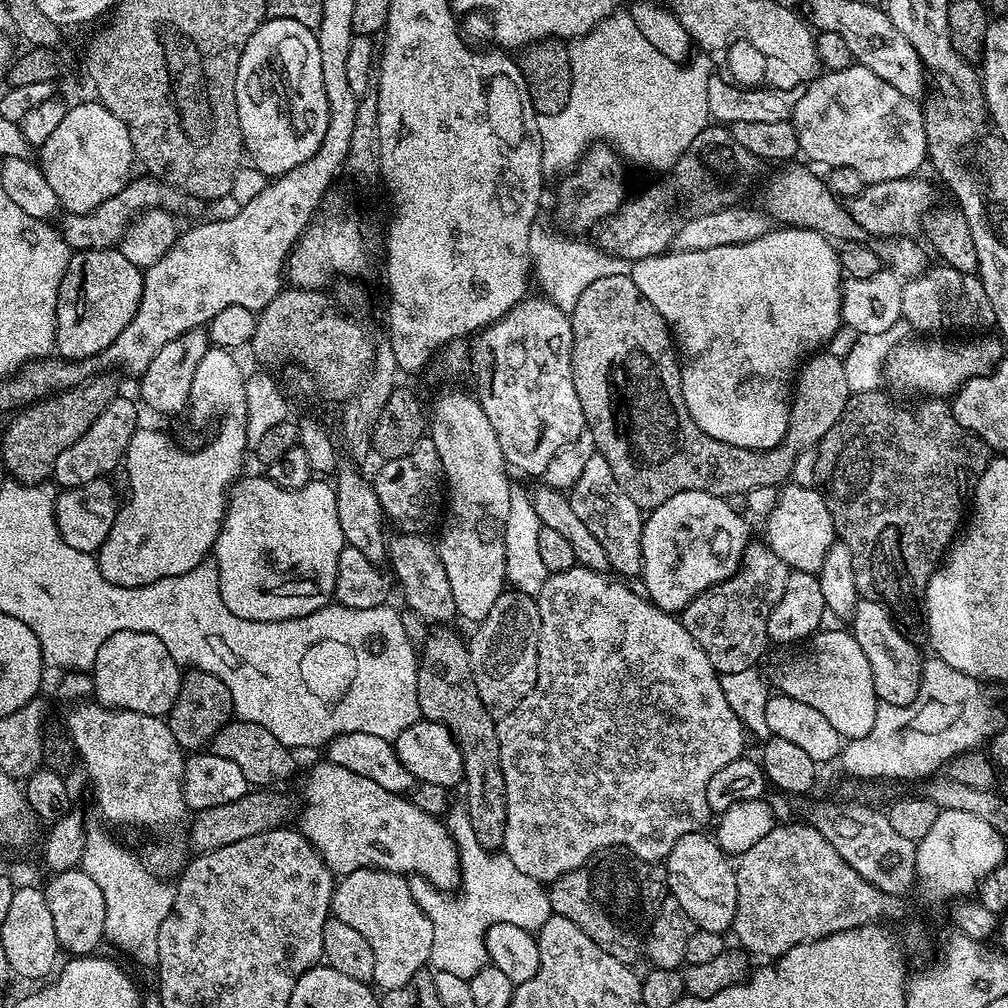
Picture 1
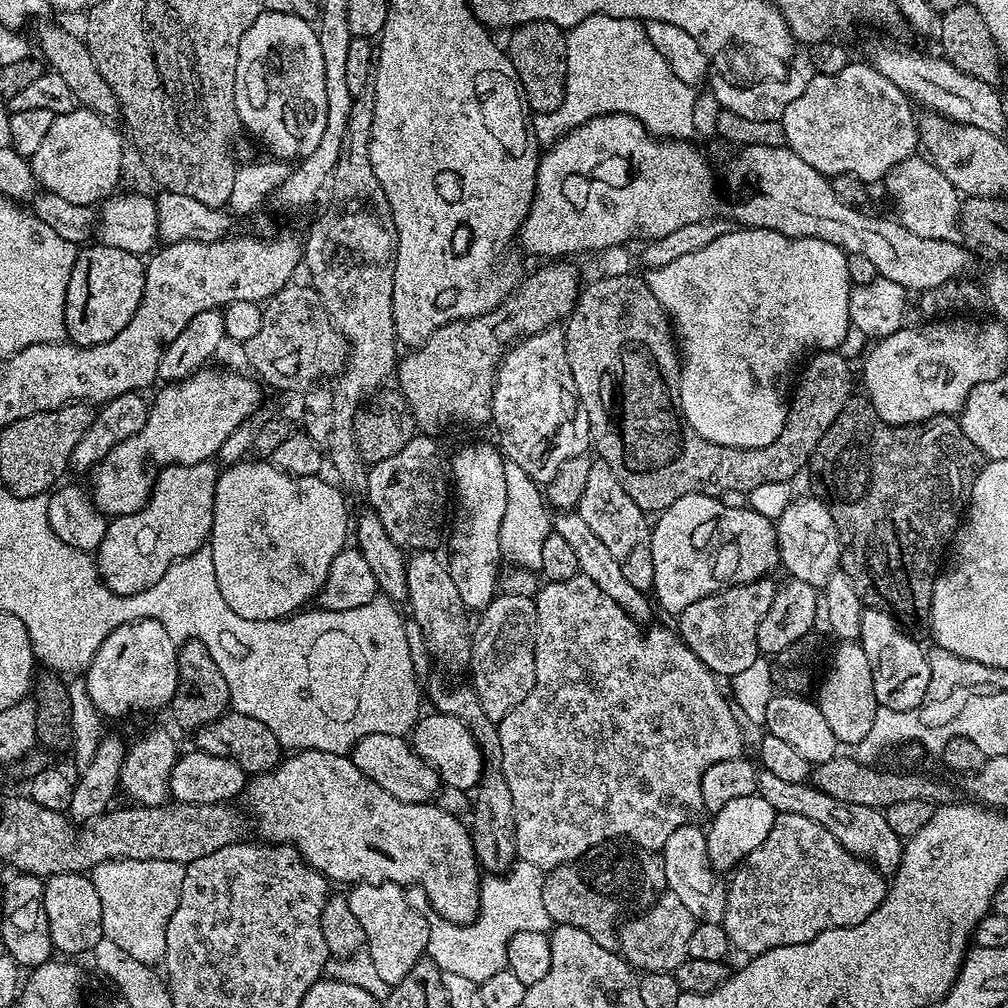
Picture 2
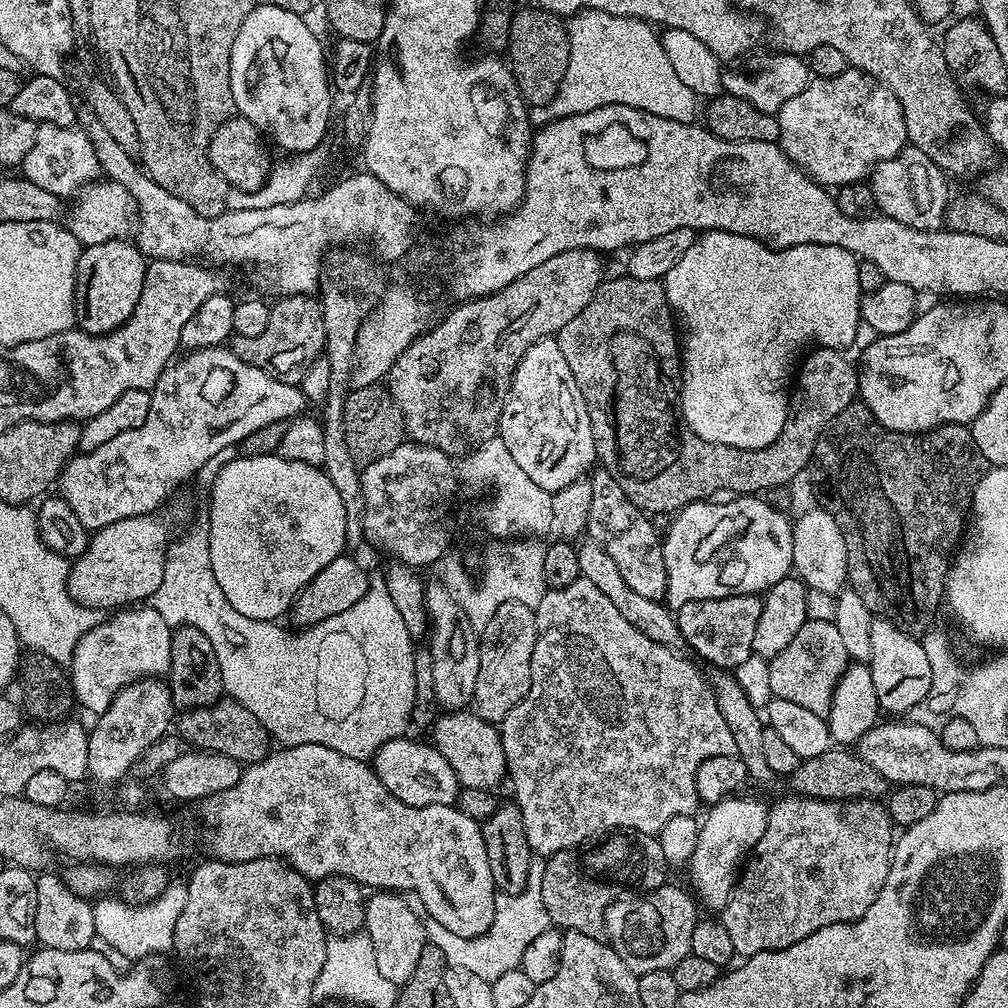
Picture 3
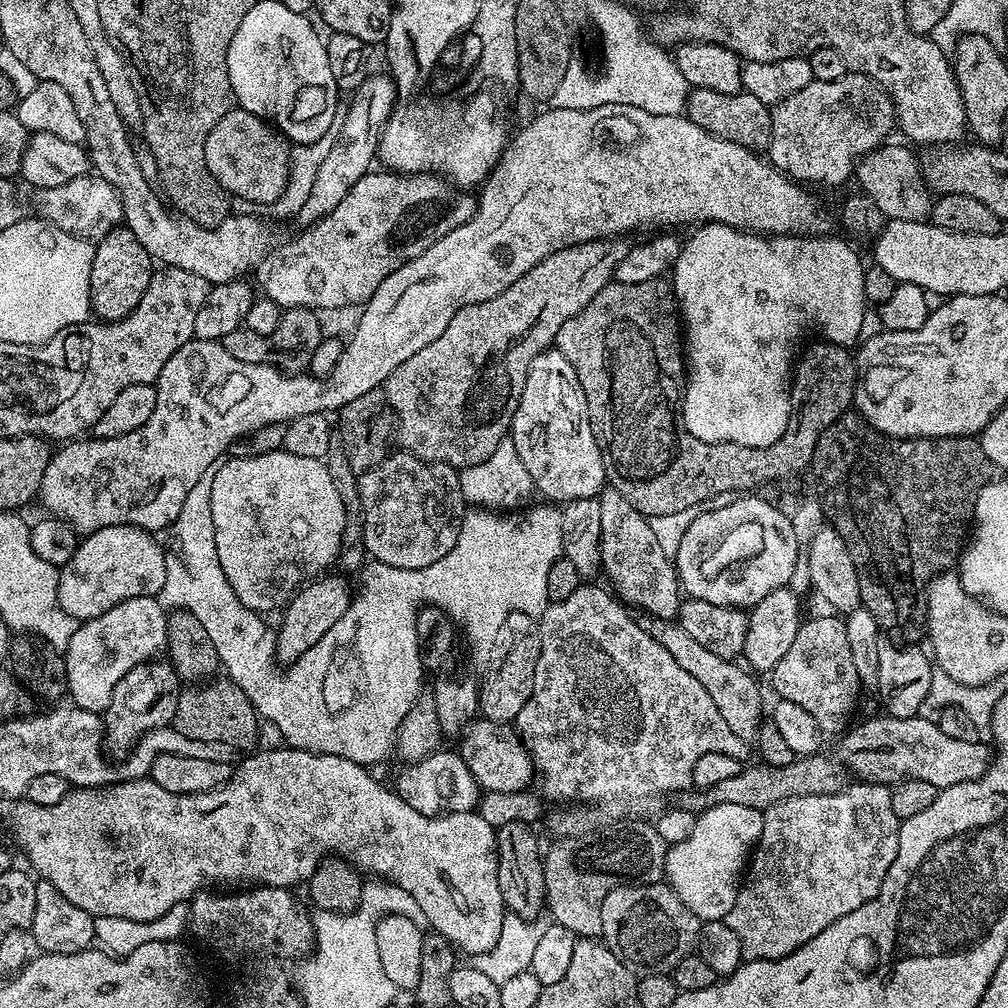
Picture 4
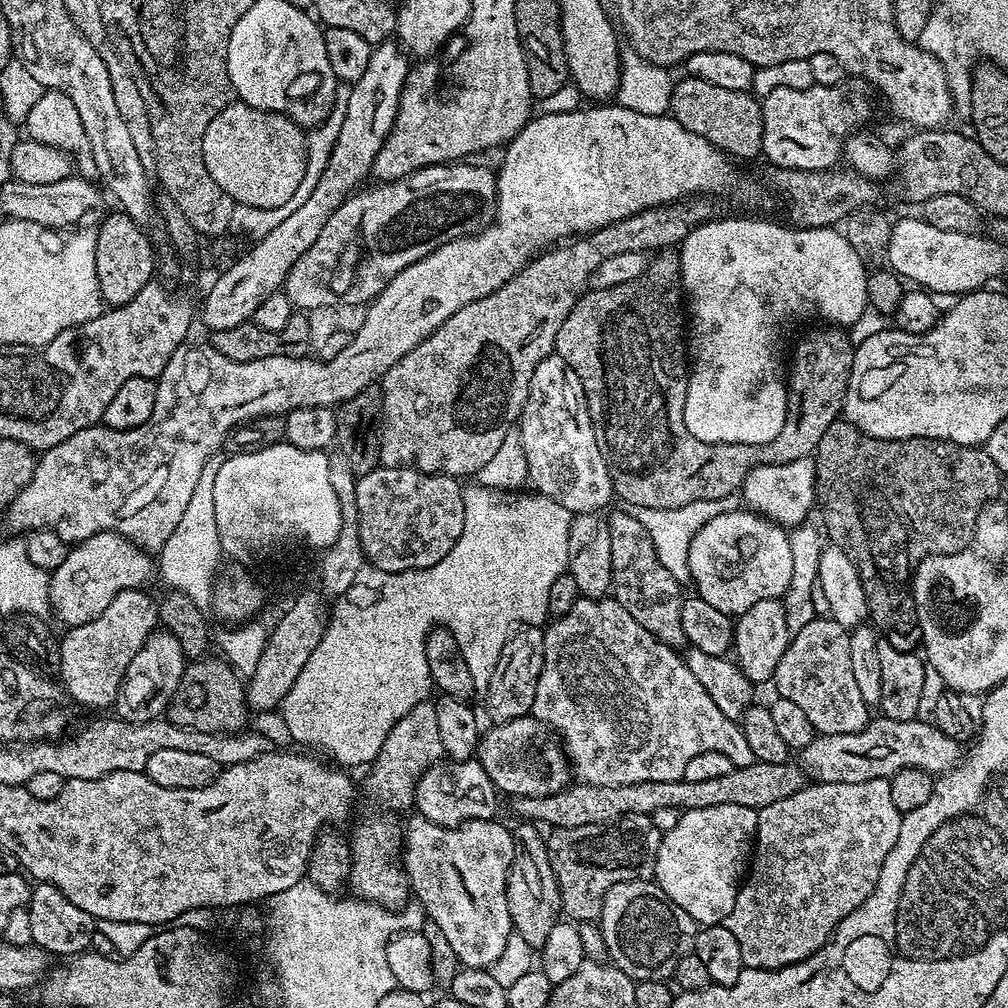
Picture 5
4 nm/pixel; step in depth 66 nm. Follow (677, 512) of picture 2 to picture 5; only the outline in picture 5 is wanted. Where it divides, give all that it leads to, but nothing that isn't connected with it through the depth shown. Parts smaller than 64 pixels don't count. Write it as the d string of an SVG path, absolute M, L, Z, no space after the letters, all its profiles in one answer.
M751 510L720 514L716 518L711 518L694 534L689 546L689 574L691 583L696 583L695 595L710 602L710 606L722 610L722 614L733 618L741 616L746 610L750 610L750 606L754 606L754 602L766 602L783 597L790 585L791 558L788 532Z

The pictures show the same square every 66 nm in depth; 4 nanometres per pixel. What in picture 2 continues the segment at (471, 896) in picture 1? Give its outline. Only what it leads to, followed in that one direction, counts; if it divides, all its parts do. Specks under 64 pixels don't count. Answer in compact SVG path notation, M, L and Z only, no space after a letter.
M517 859L514 867L503 874L488 874L480 882L480 915L470 924L452 924L432 910L424 889L407 889L408 901L428 923L428 950L441 972L463 974L481 984L490 974L498 974L508 963L508 940L519 932L543 932L552 924L546 906L542 906L545 873L530 862Z

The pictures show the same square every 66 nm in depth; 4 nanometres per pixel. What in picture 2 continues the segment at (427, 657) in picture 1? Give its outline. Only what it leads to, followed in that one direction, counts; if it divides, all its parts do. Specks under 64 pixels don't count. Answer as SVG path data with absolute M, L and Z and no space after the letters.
M433 679L427 685L426 696L432 699L431 707L438 712L457 716L474 734L474 738L482 745L486 771L480 777L480 783L474 789L474 801L470 806L470 831L472 845L476 851L476 859L480 867L488 874L503 874L515 865L516 831L514 830L514 802L510 802L510 786L506 786L506 778L500 773L500 729L497 721L486 718L482 710L482 702L478 702L478 694L467 683L447 684L444 680Z

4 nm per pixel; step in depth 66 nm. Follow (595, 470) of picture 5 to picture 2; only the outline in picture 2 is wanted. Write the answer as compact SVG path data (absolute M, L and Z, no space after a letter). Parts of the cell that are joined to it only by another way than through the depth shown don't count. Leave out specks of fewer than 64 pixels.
M559 327L523 337L505 351L496 372L491 423L500 435L500 452L541 486L549 484L570 458L589 451L588 416L580 406Z

